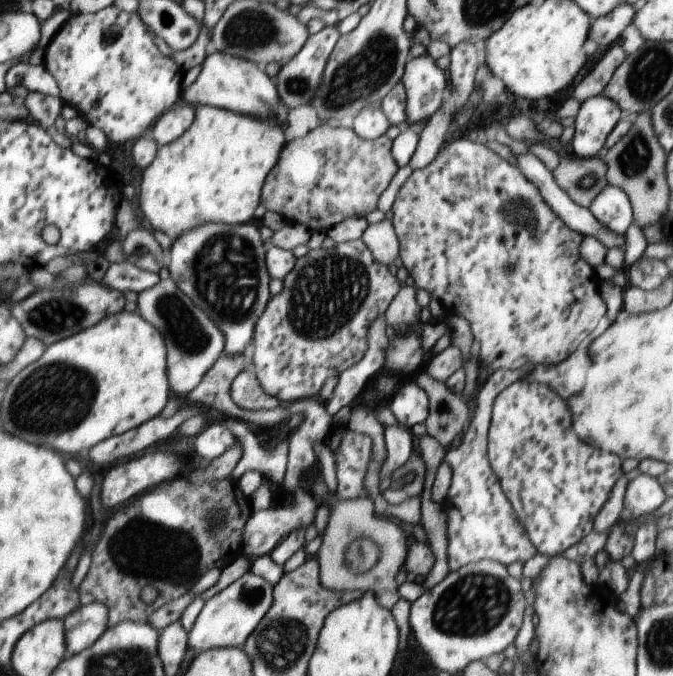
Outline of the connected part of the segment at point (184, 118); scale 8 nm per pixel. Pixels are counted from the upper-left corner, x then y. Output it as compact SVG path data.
M186 102L178 103L167 112L150 131L150 136L160 144L166 146L179 141L195 123L196 108Z

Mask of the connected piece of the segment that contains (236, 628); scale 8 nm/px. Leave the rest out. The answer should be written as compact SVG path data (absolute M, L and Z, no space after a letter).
M251 572L243 574L234 584L221 590L214 598L205 602L202 611L188 633L188 646L195 652L195 657L212 649L237 647L241 648L249 634L258 626L259 620L271 605L271 584Z

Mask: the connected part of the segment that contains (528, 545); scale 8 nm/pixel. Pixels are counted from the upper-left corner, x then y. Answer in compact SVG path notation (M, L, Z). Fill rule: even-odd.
M533 365L521 369L492 370L484 383L479 385L475 399L477 408L471 422L453 446L446 450L444 462L451 467L452 482L446 498L441 506L446 512L447 549L446 558L449 571L457 571L469 563L477 563L486 559L507 566L509 562L525 563L533 554L532 542L527 536L521 536L521 528L512 512L507 498L503 495L495 474L491 471L486 454L488 426L491 424L492 403L494 397L513 382L523 380L522 376Z

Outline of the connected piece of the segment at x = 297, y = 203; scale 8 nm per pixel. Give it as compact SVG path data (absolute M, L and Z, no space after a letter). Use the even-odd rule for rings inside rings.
M327 122L321 123L308 134L286 142L279 152L279 160L269 172L261 188L261 205L266 211L279 214L285 222L304 225L308 232L325 233L331 226L336 226L339 220L357 216L363 218L369 210L375 208L377 196L387 186L389 178L397 170L391 155L391 140L387 136L379 136L376 140L359 139L351 129L340 128Z

